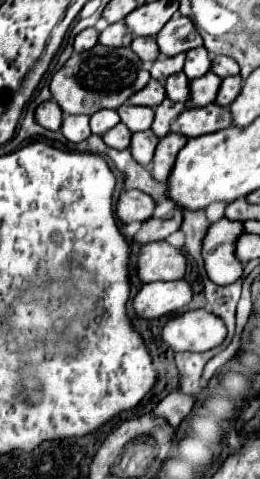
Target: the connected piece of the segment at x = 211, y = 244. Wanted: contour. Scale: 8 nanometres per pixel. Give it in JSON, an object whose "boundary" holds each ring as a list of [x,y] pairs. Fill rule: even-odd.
{"boundary":[[[227,218],[209,224],[201,242],[201,254],[211,282],[227,286],[243,276],[243,266],[233,256],[233,244],[241,232],[241,222],[233,222]]]}

